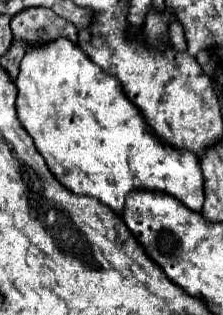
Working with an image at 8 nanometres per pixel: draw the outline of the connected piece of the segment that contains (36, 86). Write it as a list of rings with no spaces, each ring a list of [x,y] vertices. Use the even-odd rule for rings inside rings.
[[[58,39],[50,41],[50,45],[44,45],[42,49],[28,49],[20,65],[16,87],[16,111],[22,127],[34,139],[38,153],[44,157],[54,177],[72,193],[96,197],[116,213],[122,211],[126,195],[134,189],[162,191],[176,197],[192,211],[202,209],[204,177],[198,157],[194,157],[194,153],[178,153],[178,149],[166,145],[158,135],[154,135],[136,105],[126,99],[120,81],[110,79],[108,73],[98,69],[98,65],[94,65],[72,41]]]

